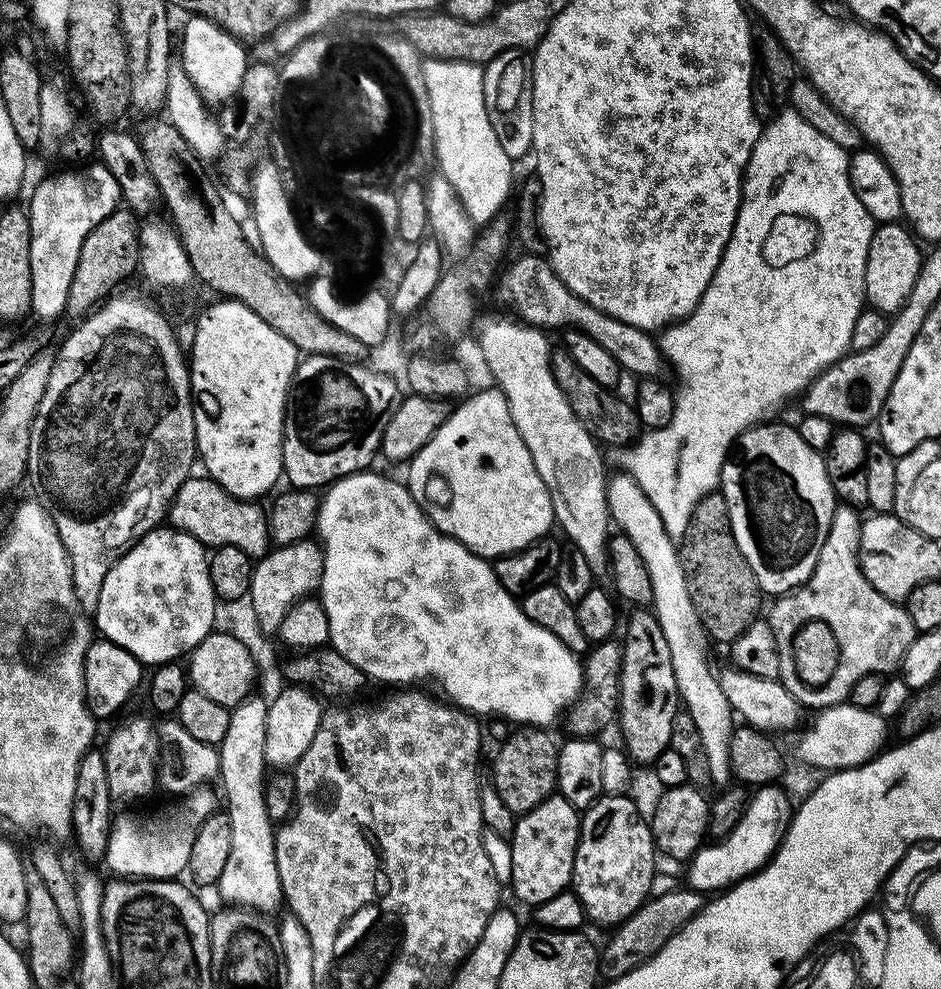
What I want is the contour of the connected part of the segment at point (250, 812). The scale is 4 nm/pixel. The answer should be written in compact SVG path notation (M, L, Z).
M253 694L239 704L237 708L231 709L231 716L229 718L229 729L226 730L225 738L218 745L218 751L220 754L220 774L218 777L219 783L224 783L224 800L226 805L226 811L230 818L230 854L226 858L226 866L222 869L220 879L216 881L214 888L215 891L220 891L220 896L225 905L239 906L242 908L252 908L255 912L262 912L265 914L276 914L276 912L285 903L284 891L282 890L282 882L278 878L278 862L276 861L276 833L274 831L274 821L266 814L266 802L264 801L264 789L266 787L266 775L264 776L264 770L266 771L266 763L264 761L264 747L266 746L266 718L269 701L260 697L259 694Z

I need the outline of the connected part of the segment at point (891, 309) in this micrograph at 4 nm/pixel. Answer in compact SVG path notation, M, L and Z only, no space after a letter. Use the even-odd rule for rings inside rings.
M903 223L880 224L870 238L870 250L866 258L864 298L875 311L894 314L914 290L922 263L921 245L917 237Z

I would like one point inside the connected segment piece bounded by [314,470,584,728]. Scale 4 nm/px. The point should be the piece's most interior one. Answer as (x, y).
(405, 602)

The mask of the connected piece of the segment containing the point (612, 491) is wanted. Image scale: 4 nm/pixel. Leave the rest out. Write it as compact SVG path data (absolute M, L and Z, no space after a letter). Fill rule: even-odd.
M627 472L611 475L606 490L609 519L615 527L617 524L617 529L623 535L630 538L650 577L652 613L662 629L662 634L665 635L666 642L669 643L676 689L698 732L710 778L717 787L725 787L732 778L729 770L729 739L734 727L734 713L698 638L700 632L696 611L686 588L679 549L673 537L666 534L665 524L658 510L654 509L653 503L646 498L645 492L634 482L631 475Z

